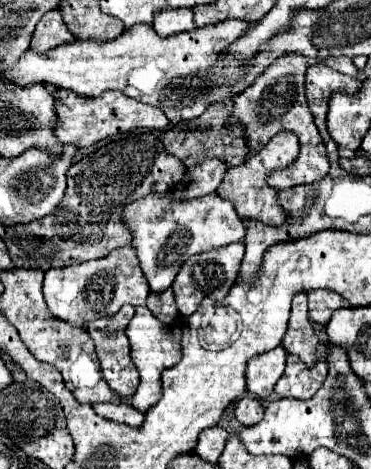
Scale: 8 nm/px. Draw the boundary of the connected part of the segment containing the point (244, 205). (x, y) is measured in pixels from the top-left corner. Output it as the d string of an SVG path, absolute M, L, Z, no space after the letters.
M281 131L277 133L269 145L263 147L263 151L259 151L257 155L251 155L243 165L239 165L237 169L227 169L225 173L225 179L221 181L219 189L217 189L217 195L219 197L225 197L233 203L235 211L245 217L245 219L257 219L261 223L267 223L267 225L281 225L285 223L285 211L279 207L277 203L277 191L271 189L267 183L265 183L265 177L275 171L275 169L285 169L287 165L291 165L295 161L299 153L299 143L297 143L297 137L289 131Z

